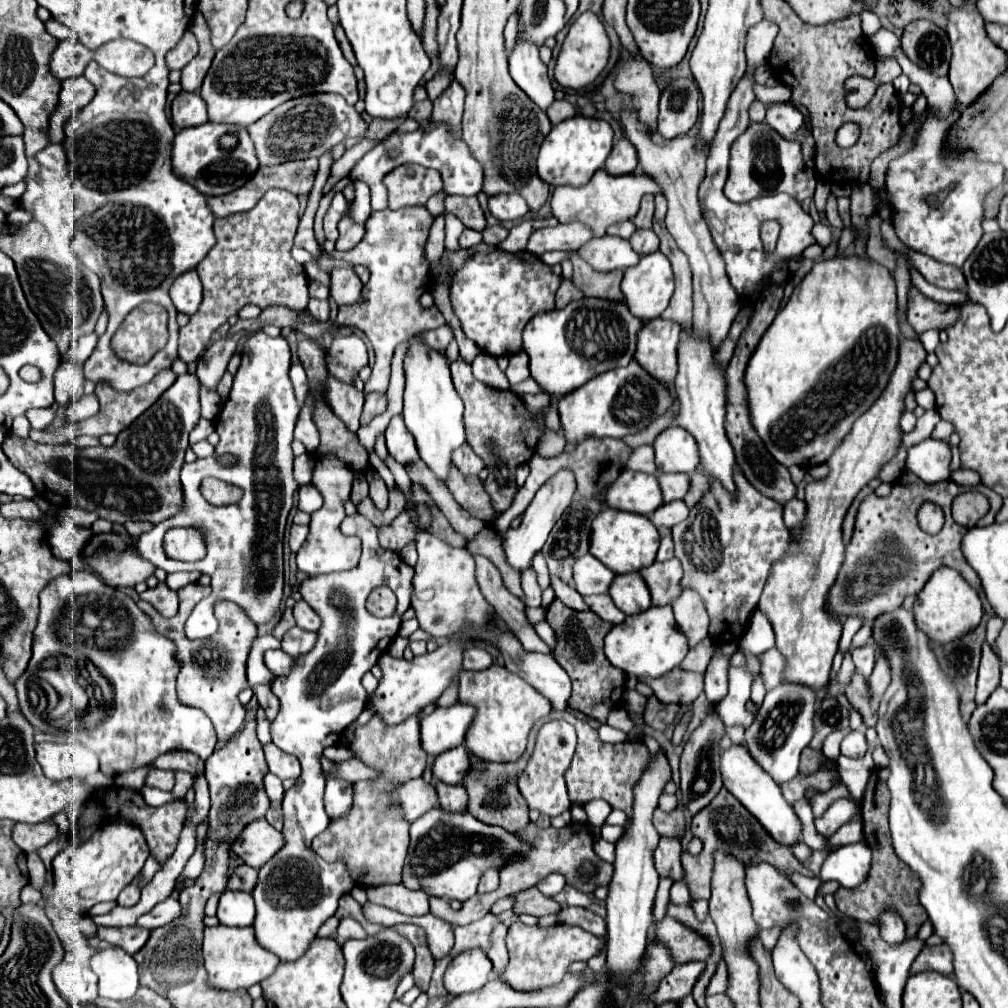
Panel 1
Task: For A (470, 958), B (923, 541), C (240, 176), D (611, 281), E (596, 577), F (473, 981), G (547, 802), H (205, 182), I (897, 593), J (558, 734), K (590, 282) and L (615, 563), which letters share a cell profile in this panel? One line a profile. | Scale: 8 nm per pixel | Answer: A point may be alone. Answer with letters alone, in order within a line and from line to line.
A F
B I
C H
D K
E
G J
L

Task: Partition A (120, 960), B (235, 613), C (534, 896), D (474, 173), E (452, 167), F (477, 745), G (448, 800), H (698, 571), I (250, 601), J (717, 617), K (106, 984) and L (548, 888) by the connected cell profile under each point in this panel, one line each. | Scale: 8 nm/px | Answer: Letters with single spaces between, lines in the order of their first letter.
A K
B
C
D E
F
G
H J
I
L

